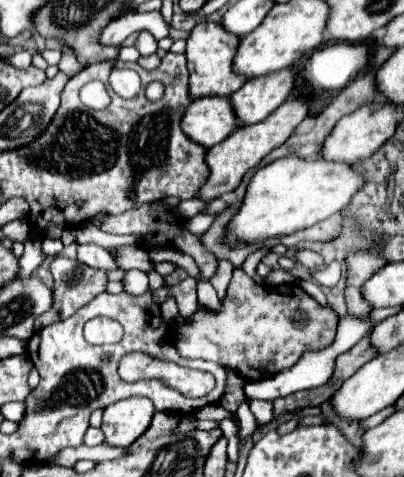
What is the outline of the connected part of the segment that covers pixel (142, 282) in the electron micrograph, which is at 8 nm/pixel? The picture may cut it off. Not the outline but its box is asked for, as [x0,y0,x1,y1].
[122,270,148,294]

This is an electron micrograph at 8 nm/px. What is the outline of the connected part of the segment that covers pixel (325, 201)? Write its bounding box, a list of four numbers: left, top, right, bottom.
[228,156,366,244]

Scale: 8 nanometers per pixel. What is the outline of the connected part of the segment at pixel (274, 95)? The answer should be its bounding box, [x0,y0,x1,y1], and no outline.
[230,68,296,126]

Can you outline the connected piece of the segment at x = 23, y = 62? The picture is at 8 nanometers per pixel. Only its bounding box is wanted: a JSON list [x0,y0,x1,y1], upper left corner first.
[6,50,32,68]

